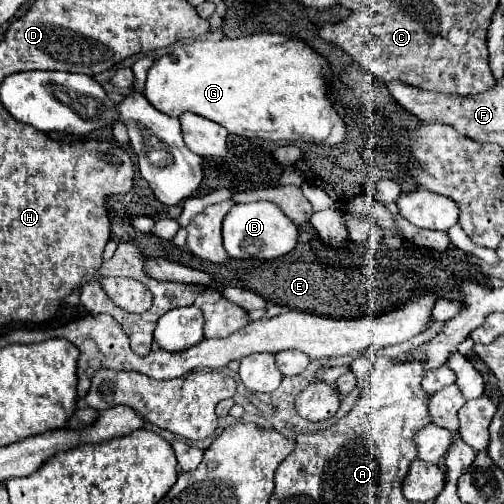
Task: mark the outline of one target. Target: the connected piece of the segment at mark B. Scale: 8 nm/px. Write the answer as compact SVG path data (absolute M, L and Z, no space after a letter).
M245 203L233 205L223 219L223 247L233 259L277 259L287 255L297 245L297 227L275 203Z

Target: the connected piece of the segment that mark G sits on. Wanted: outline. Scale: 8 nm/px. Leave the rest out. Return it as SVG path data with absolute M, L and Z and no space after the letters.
M257 33L237 39L207 41L197 39L187 45L177 45L169 55L159 57L147 71L145 97L157 111L163 111L171 117L181 117L181 113L195 113L209 121L223 125L229 133L247 137L247 139L269 139L269 141L313 141L335 147L347 135L343 119L335 113L331 101L327 99L327 77L331 67L303 41L291 39L287 35Z

